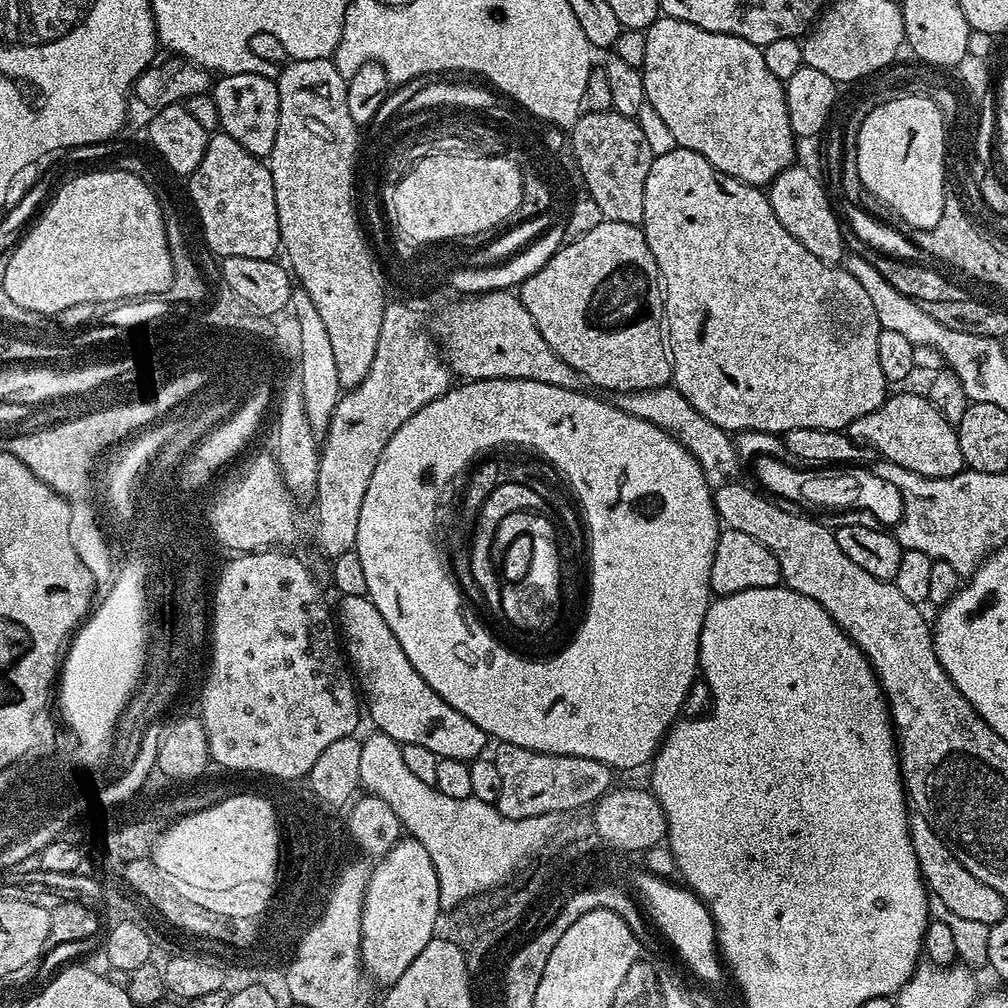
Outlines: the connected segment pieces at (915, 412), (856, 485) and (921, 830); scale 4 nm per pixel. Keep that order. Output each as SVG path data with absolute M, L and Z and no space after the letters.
M916 392L889 395L880 409L862 414L862 418L850 422L846 431L855 444L869 449L872 447L877 457L894 462L906 470L914 470L914 474L950 478L966 468L955 427L932 405L927 395L921 393L920 396Z
M758 456L753 459L755 483L769 495L793 502L803 511L820 514L816 512L845 512L848 510L862 509L871 512L880 520L883 526L892 528L899 525L901 516L904 513L904 503L900 488L886 478L881 478L874 474L869 467L858 464L851 466L818 466L815 468L801 468L783 460L770 456Z
M909 815L908 833L910 842L914 846L914 858L918 858L920 874L924 878L929 893L935 900L942 902L942 906L946 906L946 910L950 910L950 914L958 914L958 918L967 918L970 921L982 922L989 926L997 924L1003 918L1006 914L1005 896L998 894L998 890L994 890L994 886L986 886L986 882L974 878L974 874L970 874L970 870L966 870L966 866L962 866L962 862L958 862L954 858L954 854L946 846L946 842L942 842L942 838L938 838L938 834L926 822L924 816Z

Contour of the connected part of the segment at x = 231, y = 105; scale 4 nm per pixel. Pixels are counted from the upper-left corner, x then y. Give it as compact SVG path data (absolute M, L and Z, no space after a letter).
M257 72L227 73L218 79L213 83L211 95L215 98L221 129L248 153L266 158L273 150L278 130L280 103L276 80Z

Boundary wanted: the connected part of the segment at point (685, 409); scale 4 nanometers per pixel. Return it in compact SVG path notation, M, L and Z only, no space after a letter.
M675 386L638 390L637 392L618 392L615 393L614 403L616 407L621 408L626 414L630 414L634 418L642 418L646 422L658 426L664 432L670 433L704 467L705 473L713 474L712 472L717 472L718 475L724 476L720 478L731 477L728 475L735 470L736 464L738 464L733 437L729 433L722 431L718 426L714 426L714 422L710 422L710 418L702 418L702 414L698 414L698 410L694 410L694 406L690 406L688 399Z

